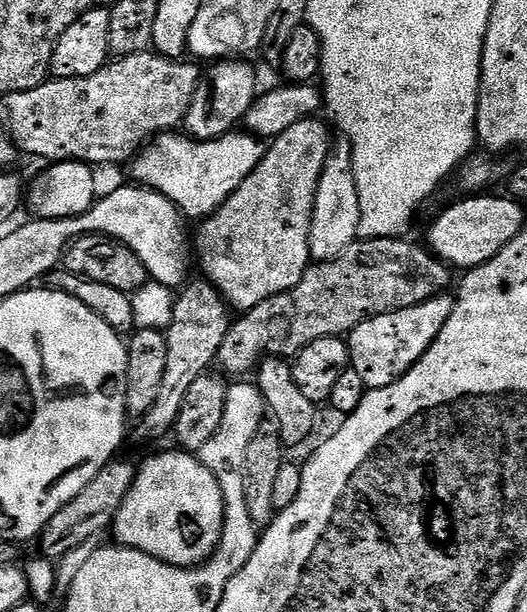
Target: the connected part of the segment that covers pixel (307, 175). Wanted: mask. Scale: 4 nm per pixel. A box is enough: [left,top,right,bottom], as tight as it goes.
[192,119,332,311]

